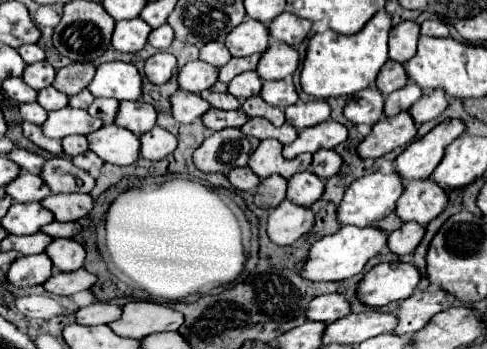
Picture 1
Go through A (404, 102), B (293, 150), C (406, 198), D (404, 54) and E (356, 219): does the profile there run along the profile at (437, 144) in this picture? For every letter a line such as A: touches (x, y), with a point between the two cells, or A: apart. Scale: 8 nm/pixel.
A: apart
B: apart
C: touches (417, 179)
D: apart
E: touches (398, 175)

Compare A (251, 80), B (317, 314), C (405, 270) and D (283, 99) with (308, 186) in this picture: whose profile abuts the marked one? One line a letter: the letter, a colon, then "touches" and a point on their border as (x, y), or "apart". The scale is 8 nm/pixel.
A: apart
B: apart
C: apart
D: apart

